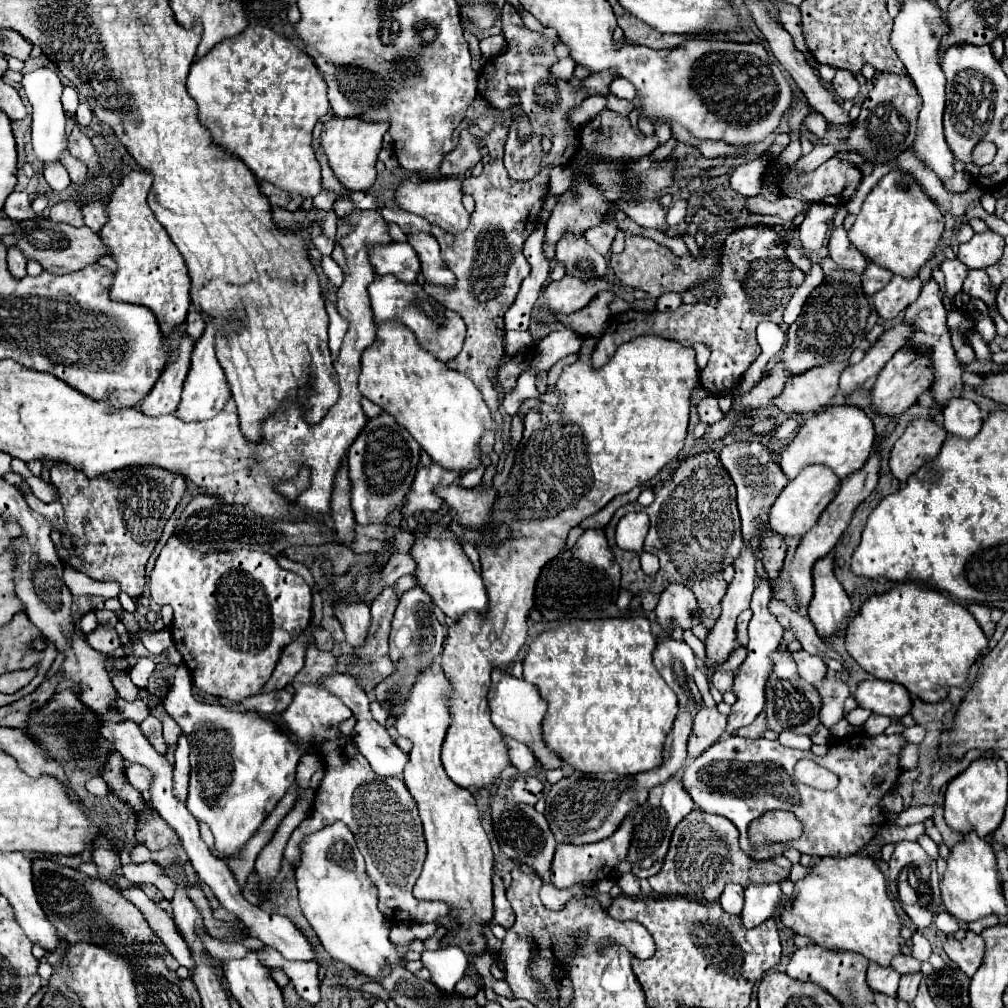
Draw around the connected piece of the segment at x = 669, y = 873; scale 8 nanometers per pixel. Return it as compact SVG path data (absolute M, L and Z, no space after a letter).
M693 810L685 816L673 832L669 854L659 874L649 878L655 894L661 896L685 896L699 902L717 902L725 884L735 882L747 886L751 882L781 882L789 878L789 872L775 862L755 862L739 848L739 832L731 820L703 810Z

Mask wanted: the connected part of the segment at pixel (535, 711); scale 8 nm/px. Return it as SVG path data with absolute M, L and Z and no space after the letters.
M495 668L491 672L491 688L489 688L489 708L491 708L491 720L499 732L503 732L509 738L515 738L531 748L535 758L543 764L545 770L559 768L561 760L545 746L541 738L541 720L547 710L547 702L539 696L537 688L523 678L515 678L513 674Z

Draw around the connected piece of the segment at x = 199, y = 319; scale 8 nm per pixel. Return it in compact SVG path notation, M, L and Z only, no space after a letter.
M191 310L187 314L187 320L185 320L185 332L193 338L193 342L197 342L201 338L203 330L205 330L205 318L203 318L203 314Z

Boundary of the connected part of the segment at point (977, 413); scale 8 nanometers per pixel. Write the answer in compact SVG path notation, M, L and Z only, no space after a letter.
M951 398L943 408L943 428L961 438L973 438L983 424L981 408L967 398Z

